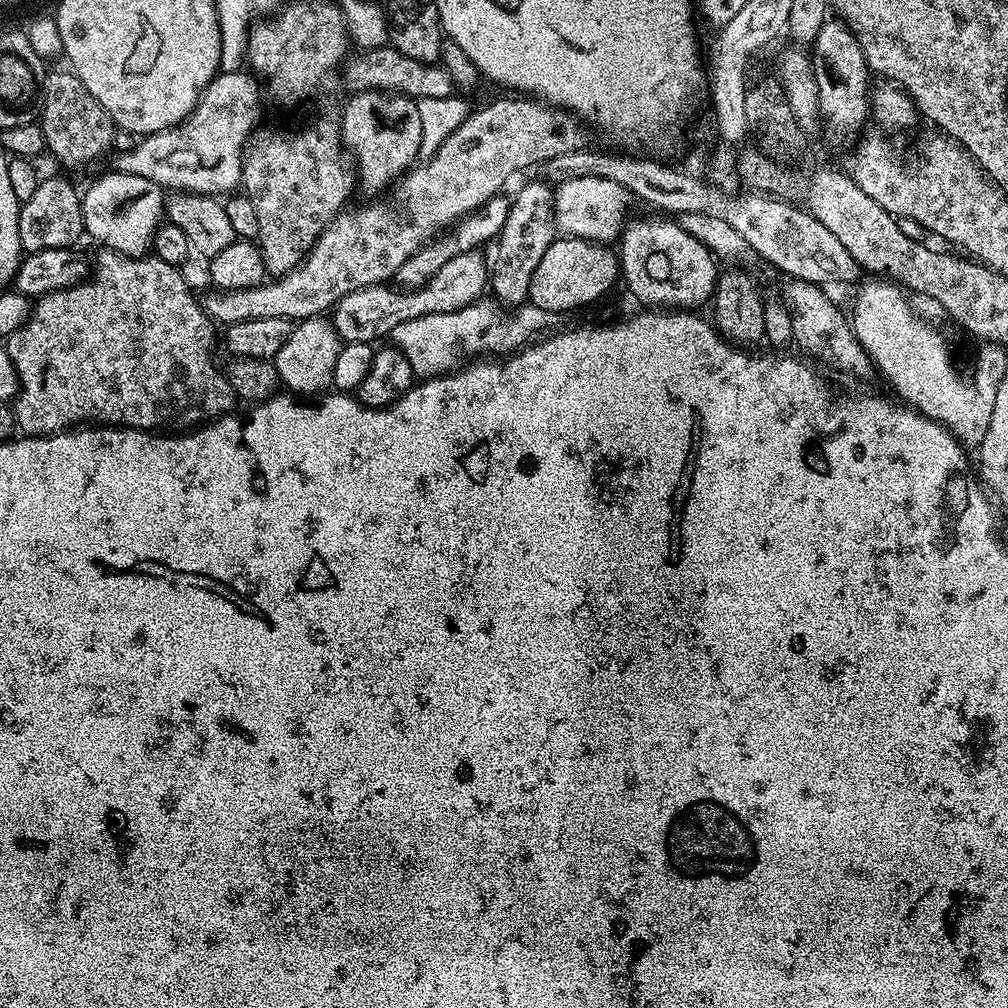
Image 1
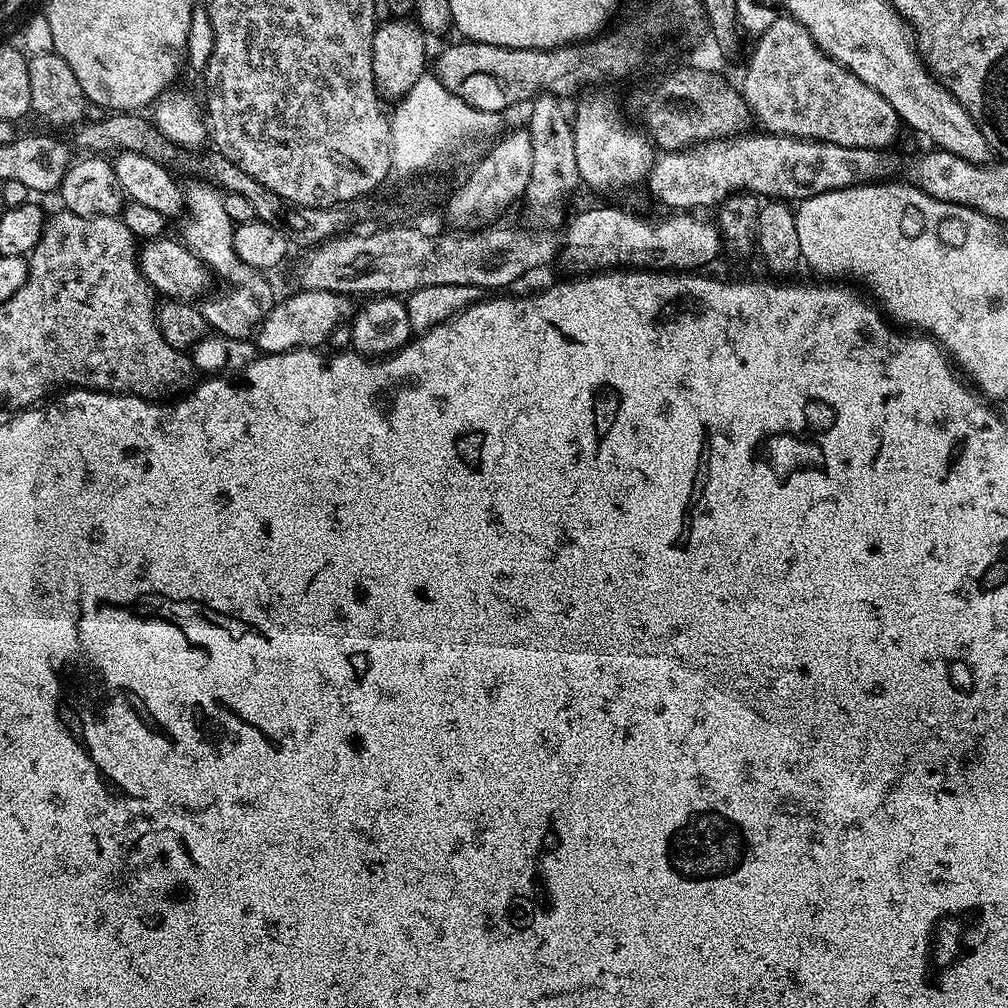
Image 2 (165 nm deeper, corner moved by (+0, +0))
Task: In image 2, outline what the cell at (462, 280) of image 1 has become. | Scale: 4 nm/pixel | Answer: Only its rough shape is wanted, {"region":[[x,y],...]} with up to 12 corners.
{"region":[[296,290],[254,333],[261,353],[319,349],[353,315],[347,296]]}

